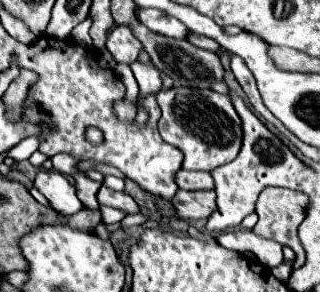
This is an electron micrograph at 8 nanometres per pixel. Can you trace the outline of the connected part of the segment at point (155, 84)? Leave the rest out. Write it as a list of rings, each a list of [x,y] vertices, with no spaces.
[[[135,61],[131,63],[131,69],[133,69],[133,75],[139,83],[139,89],[141,89],[141,95],[149,95],[149,93],[157,93],[161,89],[161,77],[159,77],[159,71],[153,67],[153,65],[145,65],[141,61]]]

